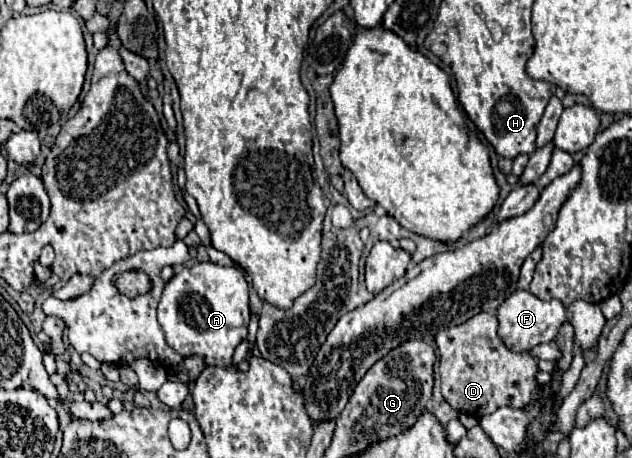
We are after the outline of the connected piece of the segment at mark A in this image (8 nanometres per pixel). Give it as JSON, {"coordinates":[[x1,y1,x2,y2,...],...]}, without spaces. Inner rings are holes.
{"coordinates":[[196,263,174,275,158,303,158,323,164,329,166,343,184,357,202,355,206,365,228,367,236,345,246,337,250,323,248,283,238,267,220,267,216,263]]}

